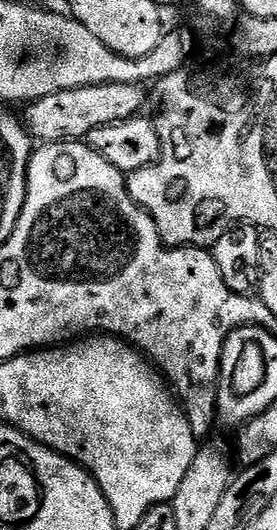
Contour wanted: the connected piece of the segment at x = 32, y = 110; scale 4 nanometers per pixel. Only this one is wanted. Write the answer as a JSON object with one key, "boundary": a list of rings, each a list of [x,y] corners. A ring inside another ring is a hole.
{"boundary":[[[94,84],[82,88],[70,88],[42,96],[37,102],[27,103],[23,107],[22,121],[24,129],[32,135],[37,143],[78,142],[87,139],[94,128],[102,124],[114,124],[127,118],[135,118],[146,102],[146,90],[143,85],[134,84]]]}

